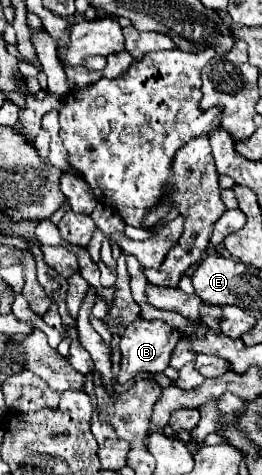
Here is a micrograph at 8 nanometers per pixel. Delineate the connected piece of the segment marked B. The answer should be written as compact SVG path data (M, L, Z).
M132 321L120 341L120 351L122 351L122 361L120 361L120 371L116 381L126 383L134 379L138 373L160 373L168 367L172 349L180 341L178 331L172 325L166 325L164 321Z

